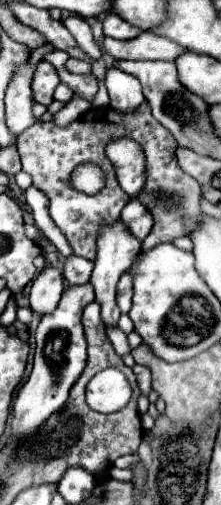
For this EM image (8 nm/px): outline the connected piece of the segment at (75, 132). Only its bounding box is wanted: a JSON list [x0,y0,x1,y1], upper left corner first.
[18,101,202,261]

